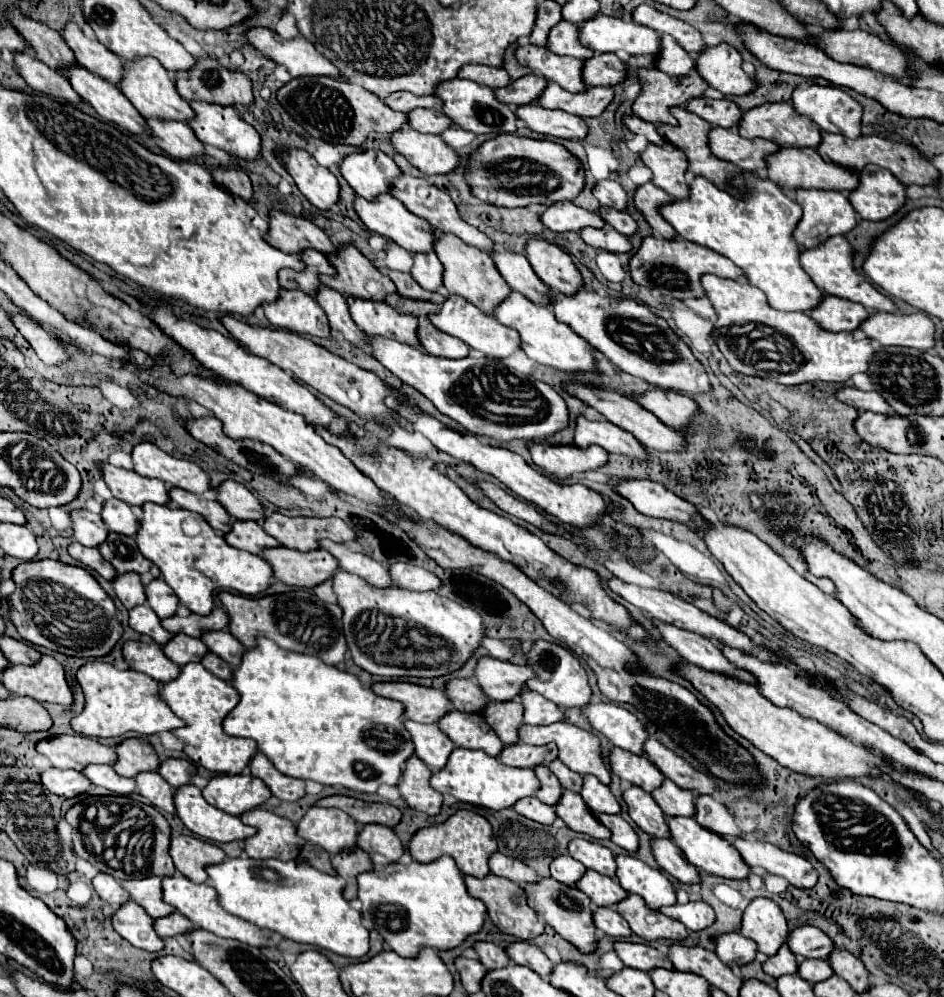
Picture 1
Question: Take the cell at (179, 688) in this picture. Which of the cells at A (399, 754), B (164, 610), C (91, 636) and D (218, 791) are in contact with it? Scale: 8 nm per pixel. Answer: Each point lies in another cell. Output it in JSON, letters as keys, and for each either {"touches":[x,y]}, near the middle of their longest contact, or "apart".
{"A":{"touches":[229,712]},"B":"apart","C":"apart","D":{"touches":[228,773]}}

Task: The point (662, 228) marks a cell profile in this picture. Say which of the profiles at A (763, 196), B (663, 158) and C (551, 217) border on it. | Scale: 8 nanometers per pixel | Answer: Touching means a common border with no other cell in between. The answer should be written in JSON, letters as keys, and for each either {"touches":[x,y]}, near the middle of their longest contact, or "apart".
{"A":{"touches":[666,219]},"B":{"touches":[663,190]},"C":"apart"}

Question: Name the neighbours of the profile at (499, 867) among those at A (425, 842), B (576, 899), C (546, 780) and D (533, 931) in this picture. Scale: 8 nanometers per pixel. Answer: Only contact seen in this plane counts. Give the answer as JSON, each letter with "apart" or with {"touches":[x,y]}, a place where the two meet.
{"A":{"touches":[489,860]},"B":{"touches":[532,882]},"C":"apart","D":{"touches":[507,878]}}

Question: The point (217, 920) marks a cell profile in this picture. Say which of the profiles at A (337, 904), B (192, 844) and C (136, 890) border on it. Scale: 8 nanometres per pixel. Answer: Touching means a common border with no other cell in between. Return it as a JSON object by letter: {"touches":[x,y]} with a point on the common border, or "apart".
{"A":{"touches":[235,914]},"B":{"touches":[190,879]},"C":{"touches":[164,899]}}

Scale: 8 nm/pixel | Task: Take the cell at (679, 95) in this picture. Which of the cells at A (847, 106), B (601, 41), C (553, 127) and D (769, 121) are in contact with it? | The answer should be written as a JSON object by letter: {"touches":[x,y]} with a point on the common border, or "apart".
{"A":"apart","B":"apart","C":"apart","D":"apart"}

